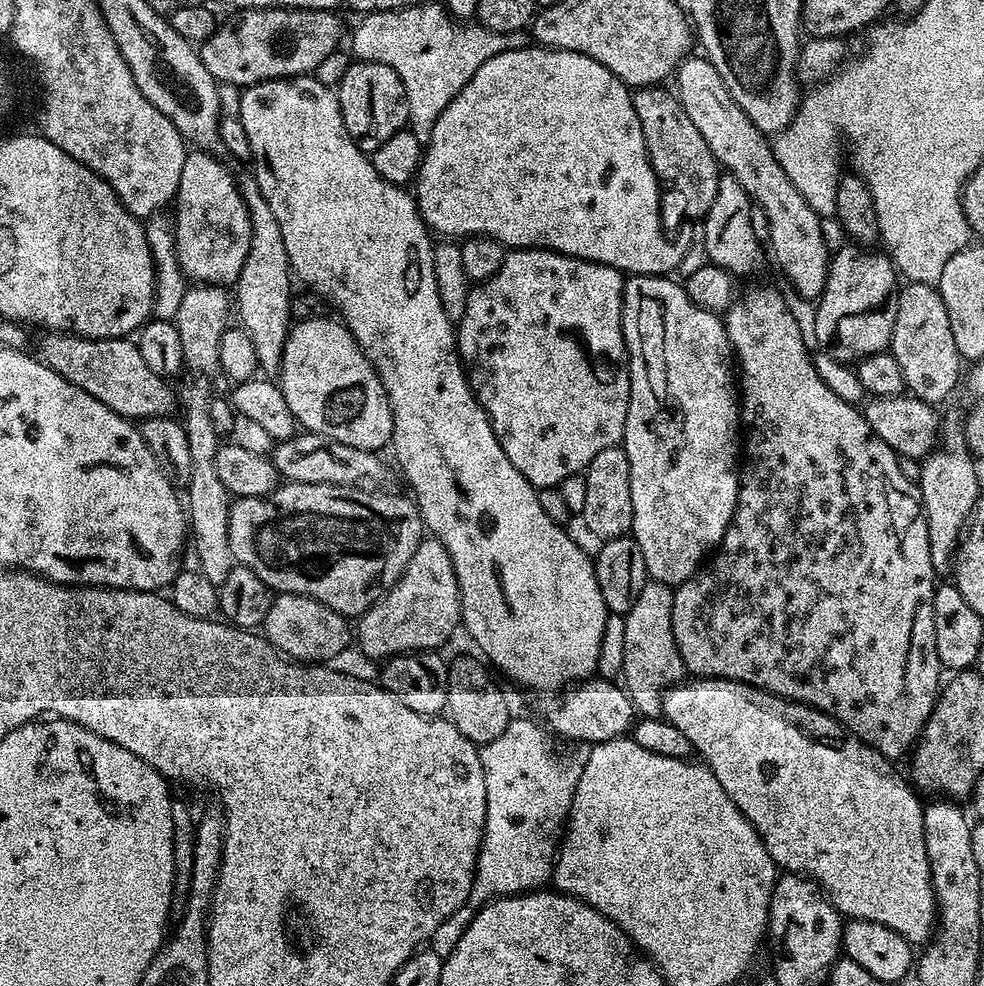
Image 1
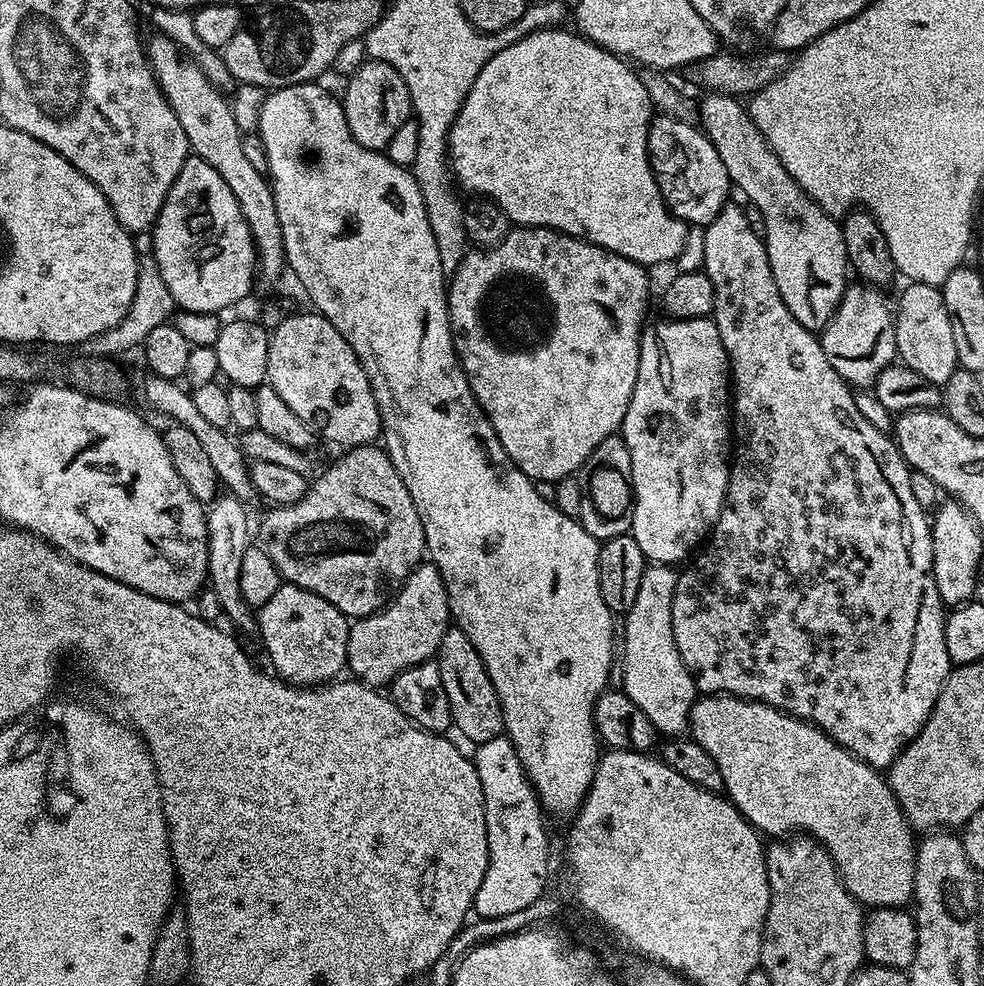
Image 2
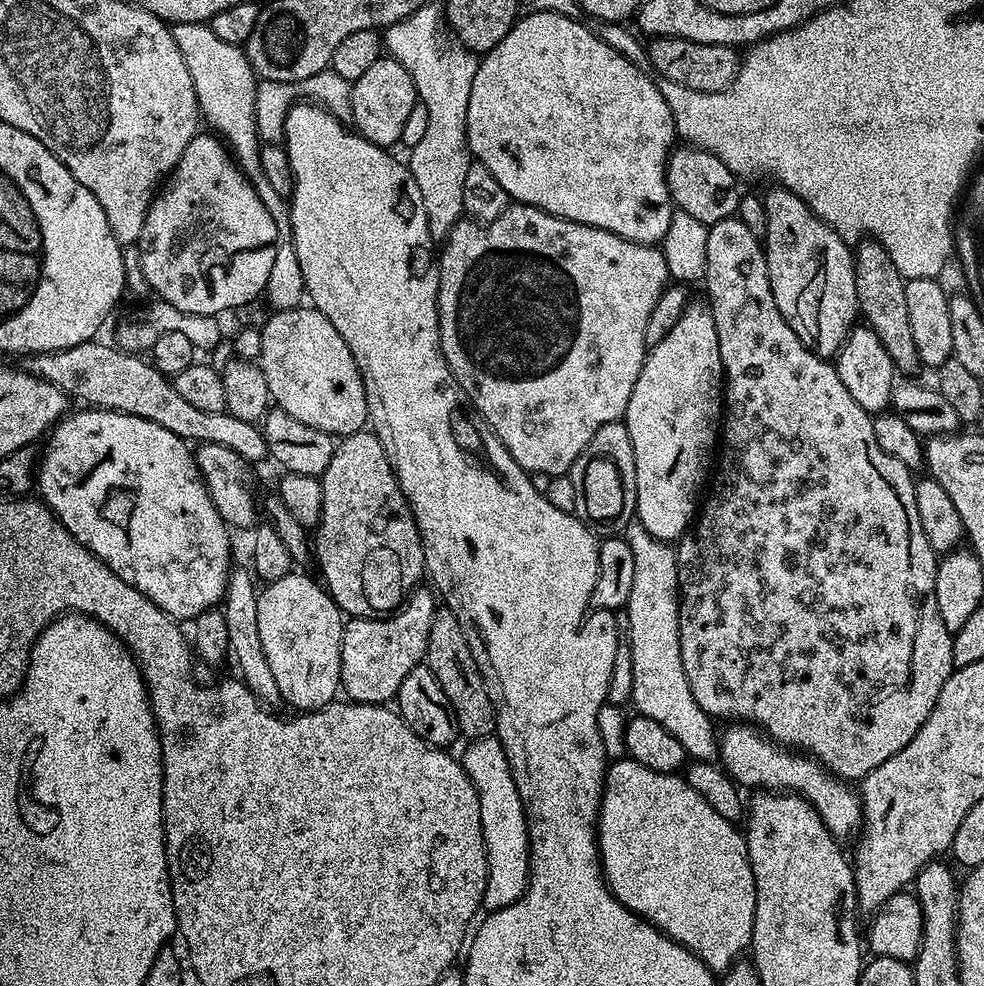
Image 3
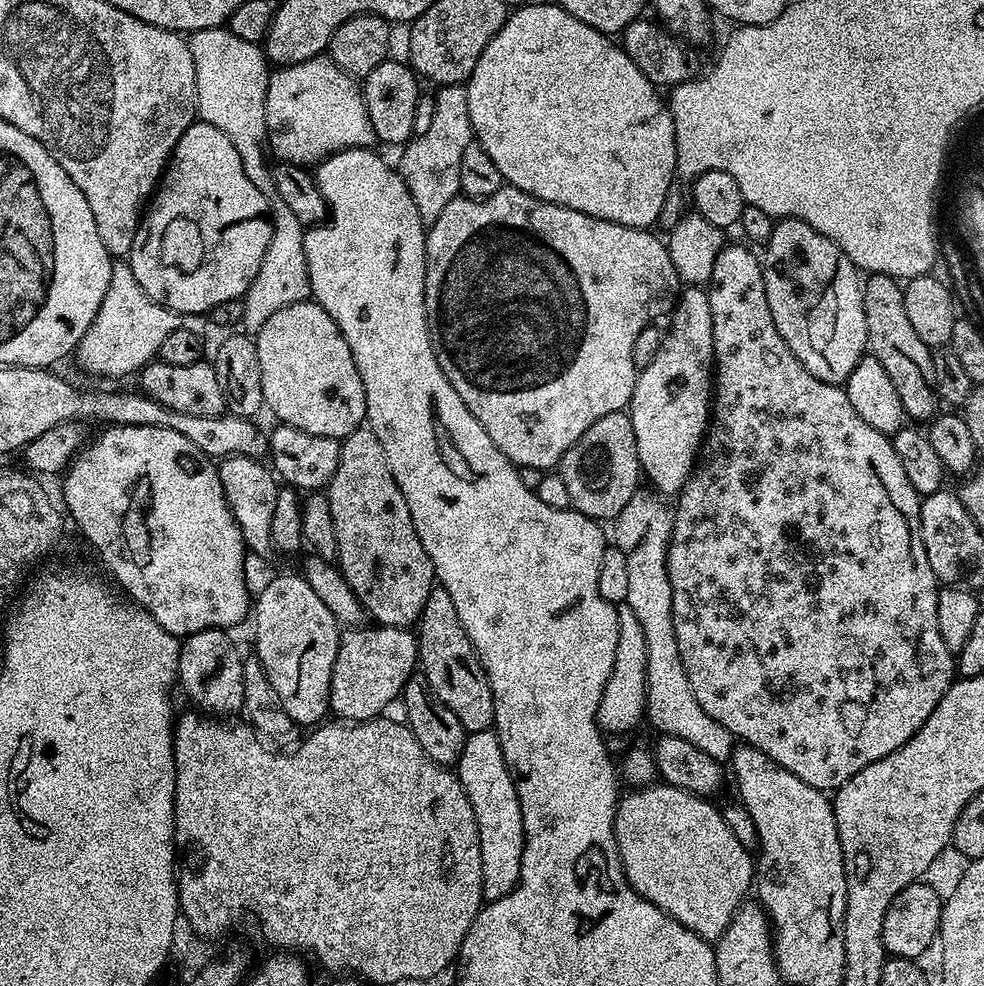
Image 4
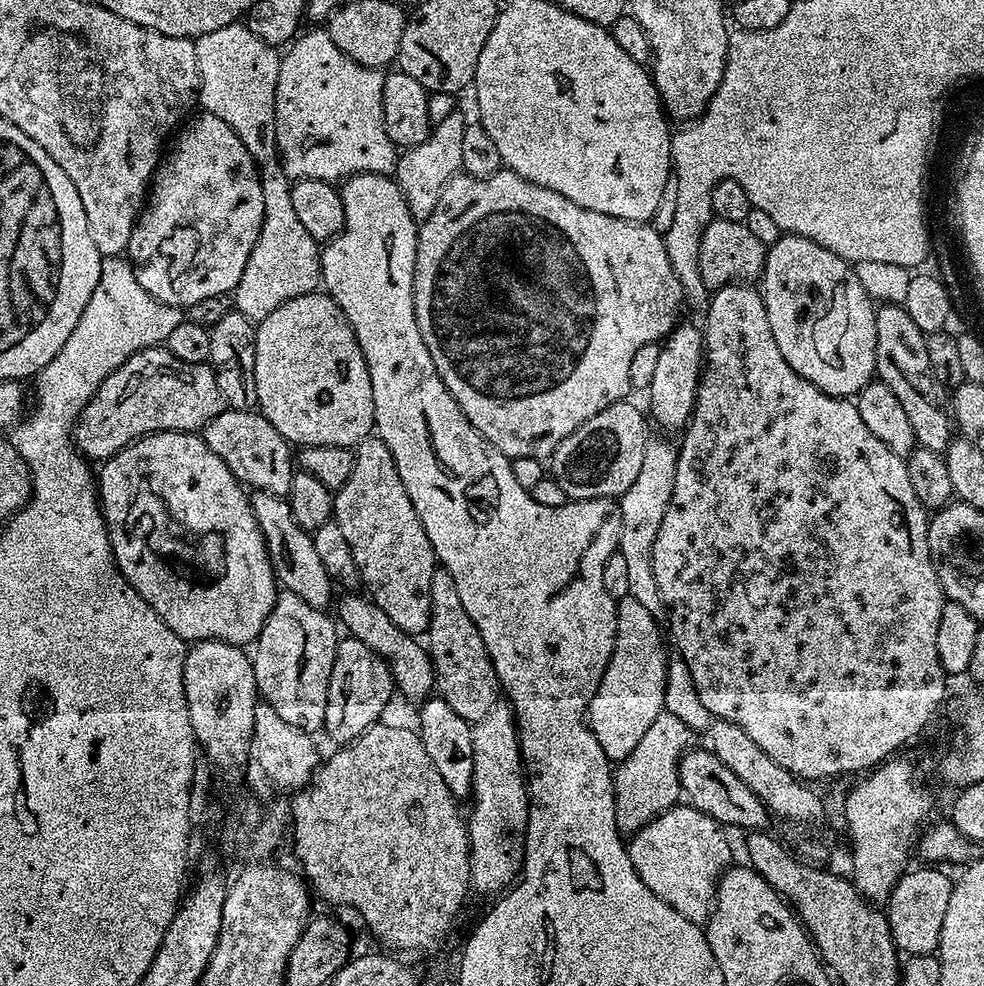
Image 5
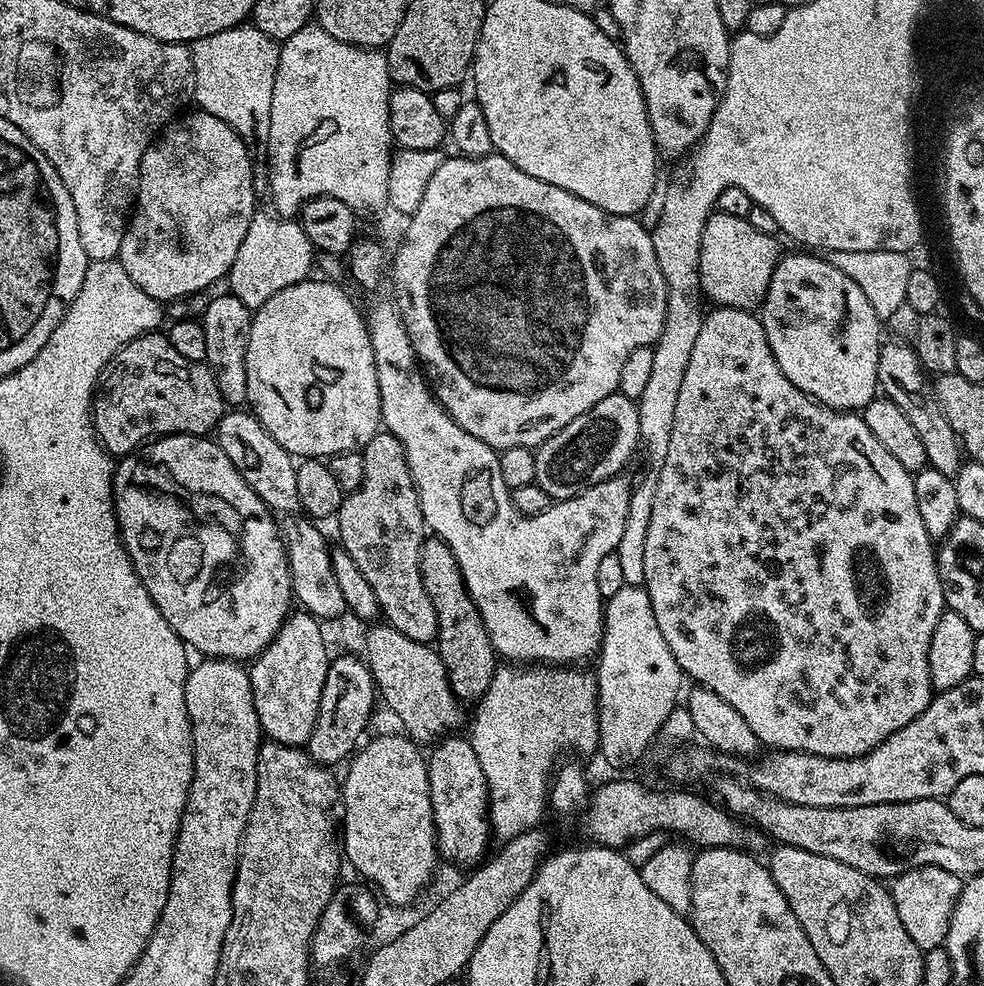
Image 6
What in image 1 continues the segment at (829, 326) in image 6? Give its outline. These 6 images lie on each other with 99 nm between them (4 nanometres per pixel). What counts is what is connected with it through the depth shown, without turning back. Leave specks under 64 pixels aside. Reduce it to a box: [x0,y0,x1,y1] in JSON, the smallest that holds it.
[674,55,830,301]

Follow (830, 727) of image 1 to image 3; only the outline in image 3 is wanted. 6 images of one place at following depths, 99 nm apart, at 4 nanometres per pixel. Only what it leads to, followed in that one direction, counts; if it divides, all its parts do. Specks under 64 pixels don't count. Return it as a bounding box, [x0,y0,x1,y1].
[719,722,862,840]

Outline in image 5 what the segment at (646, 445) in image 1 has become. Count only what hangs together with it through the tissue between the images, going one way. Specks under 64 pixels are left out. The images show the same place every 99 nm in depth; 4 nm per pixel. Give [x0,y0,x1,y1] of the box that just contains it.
[646,323,704,429]

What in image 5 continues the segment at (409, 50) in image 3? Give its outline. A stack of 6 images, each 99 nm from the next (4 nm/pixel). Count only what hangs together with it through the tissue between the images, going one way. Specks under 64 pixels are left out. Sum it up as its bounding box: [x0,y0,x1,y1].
[394,110,466,222]

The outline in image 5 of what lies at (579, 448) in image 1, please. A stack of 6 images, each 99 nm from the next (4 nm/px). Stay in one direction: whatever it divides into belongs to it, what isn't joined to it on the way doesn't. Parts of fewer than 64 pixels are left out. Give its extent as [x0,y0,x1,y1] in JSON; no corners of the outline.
[412,170,684,462]

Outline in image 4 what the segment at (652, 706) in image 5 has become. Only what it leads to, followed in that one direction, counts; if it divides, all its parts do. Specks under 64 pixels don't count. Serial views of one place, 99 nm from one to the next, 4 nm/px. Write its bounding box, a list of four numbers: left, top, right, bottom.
[596,606,646,733]

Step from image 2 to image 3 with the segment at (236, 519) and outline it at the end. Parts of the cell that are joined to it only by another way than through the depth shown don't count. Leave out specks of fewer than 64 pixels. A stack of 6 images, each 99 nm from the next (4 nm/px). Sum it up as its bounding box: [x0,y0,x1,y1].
[222,567,282,710]

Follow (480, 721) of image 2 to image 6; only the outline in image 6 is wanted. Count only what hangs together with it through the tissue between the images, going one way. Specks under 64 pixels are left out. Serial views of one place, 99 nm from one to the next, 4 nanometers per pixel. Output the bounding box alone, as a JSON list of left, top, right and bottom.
[420,538,498,702]

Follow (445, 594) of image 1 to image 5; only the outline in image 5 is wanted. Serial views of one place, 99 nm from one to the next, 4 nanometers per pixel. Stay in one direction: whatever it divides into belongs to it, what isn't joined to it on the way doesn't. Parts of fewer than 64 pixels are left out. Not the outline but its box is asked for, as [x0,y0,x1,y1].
[323,638,394,746]

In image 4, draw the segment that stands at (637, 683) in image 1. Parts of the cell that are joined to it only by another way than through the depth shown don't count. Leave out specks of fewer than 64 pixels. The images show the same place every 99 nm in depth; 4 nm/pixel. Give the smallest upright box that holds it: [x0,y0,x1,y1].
[610,490,734,762]

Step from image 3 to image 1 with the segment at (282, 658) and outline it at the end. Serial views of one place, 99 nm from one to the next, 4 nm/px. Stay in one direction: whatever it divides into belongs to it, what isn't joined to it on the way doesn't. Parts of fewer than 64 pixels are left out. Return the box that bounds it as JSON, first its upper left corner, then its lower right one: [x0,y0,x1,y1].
[262,594,350,662]

